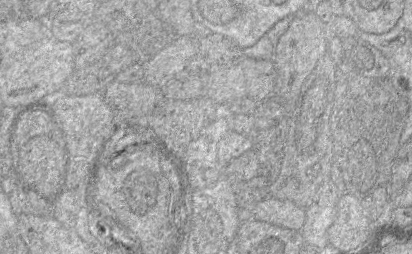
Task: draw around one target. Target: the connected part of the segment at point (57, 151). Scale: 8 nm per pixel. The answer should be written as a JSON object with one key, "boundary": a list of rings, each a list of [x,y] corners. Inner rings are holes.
{"boundary":[[[38,135],[29,139],[20,149],[17,167],[23,181],[31,190],[52,195],[58,188],[64,164],[62,143],[57,143],[48,135]]]}

